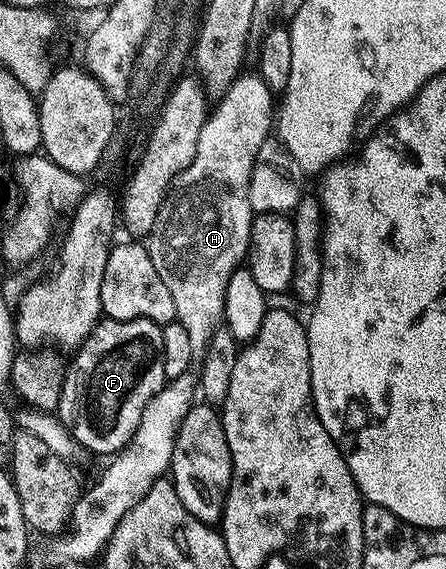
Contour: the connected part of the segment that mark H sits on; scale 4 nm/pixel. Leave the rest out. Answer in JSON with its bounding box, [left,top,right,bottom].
[146,75,274,358]

